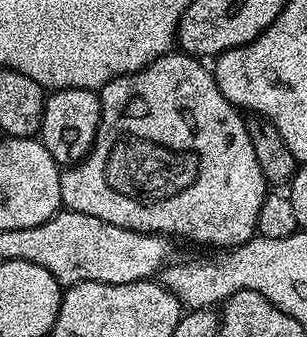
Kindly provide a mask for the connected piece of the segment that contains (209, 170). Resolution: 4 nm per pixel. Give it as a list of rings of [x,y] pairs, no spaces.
[[[171,51],[165,53],[163,57],[157,57],[151,65],[145,65],[140,71],[129,73],[123,77],[113,77],[108,84],[100,91],[102,99],[102,110],[100,111],[100,123],[98,124],[98,138],[95,139],[94,145],[90,148],[90,152],[78,162],[77,165],[72,165],[61,170],[62,178],[60,179],[60,195],[62,196],[62,204],[65,208],[83,213],[84,215],[92,215],[96,219],[104,219],[104,223],[112,223],[116,227],[124,227],[132,231],[140,231],[141,233],[161,233],[163,235],[173,235],[178,237],[191,237],[194,241],[199,241],[202,245],[226,245],[225,247],[237,247],[247,244],[251,239],[250,236],[255,236],[258,233],[258,216],[260,215],[260,207],[264,203],[264,199],[268,196],[268,186],[264,179],[264,171],[260,171],[260,159],[258,158],[258,146],[252,143],[252,139],[248,139],[248,131],[246,130],[246,117],[240,112],[238,106],[233,105],[228,99],[224,99],[224,95],[220,91],[220,87],[216,83],[213,72],[209,68],[206,69],[201,60],[190,56],[188,53],[181,51]]]

